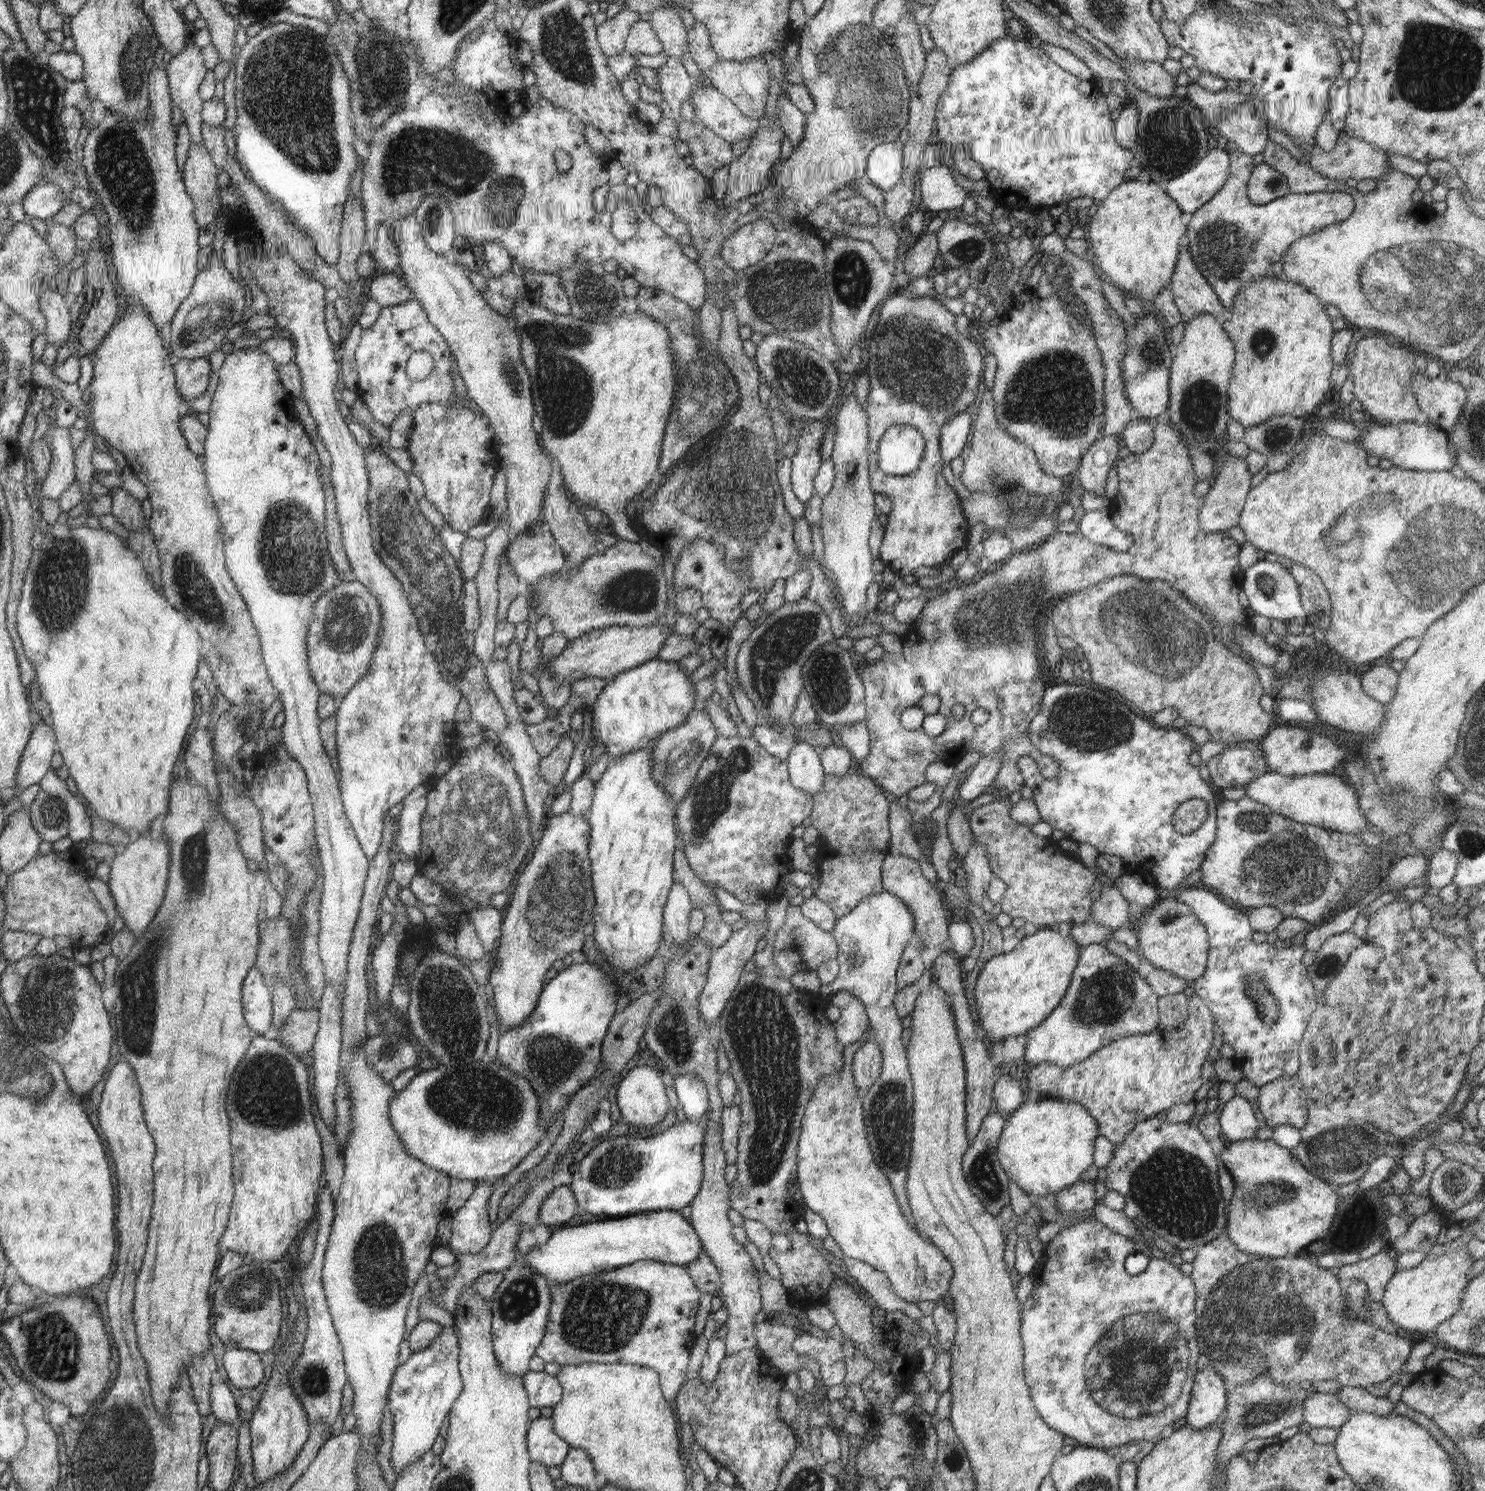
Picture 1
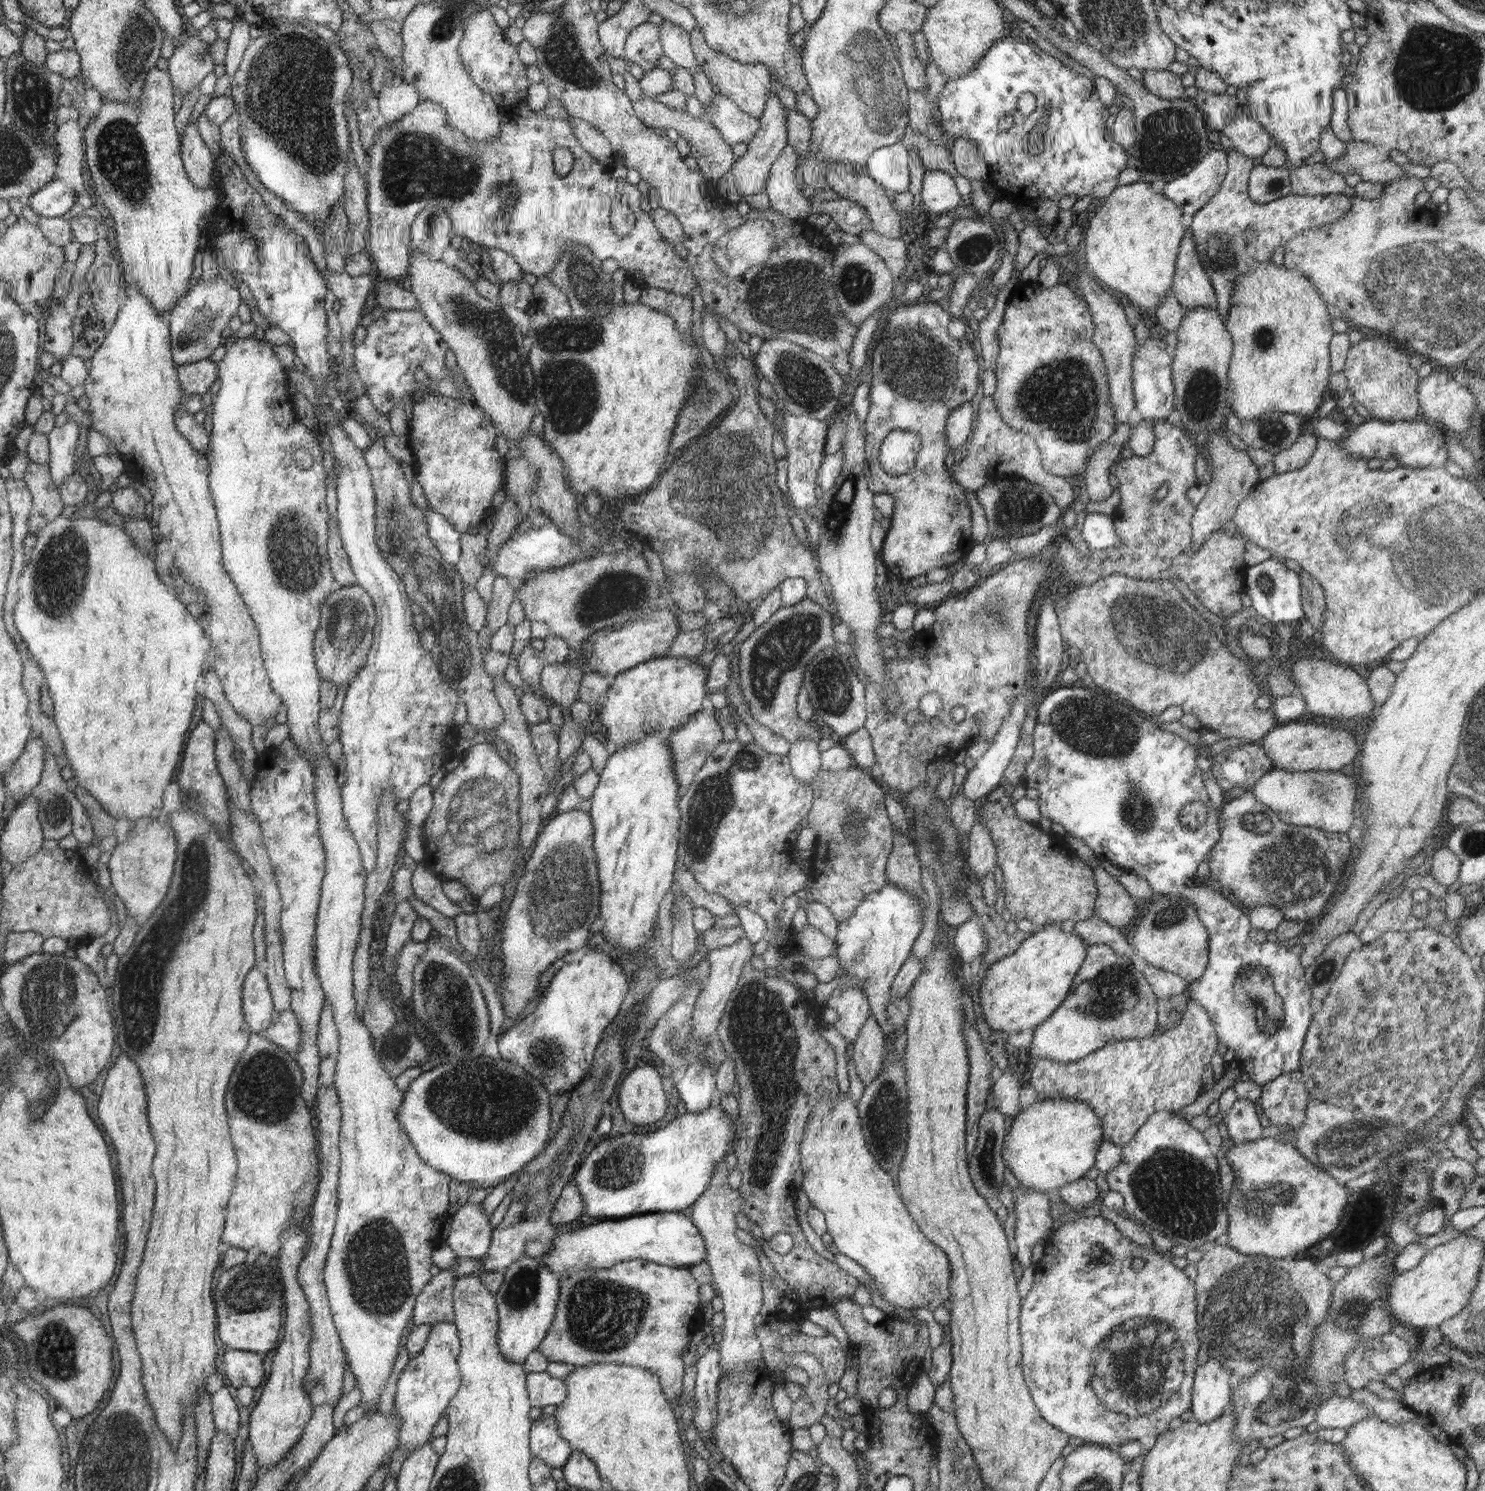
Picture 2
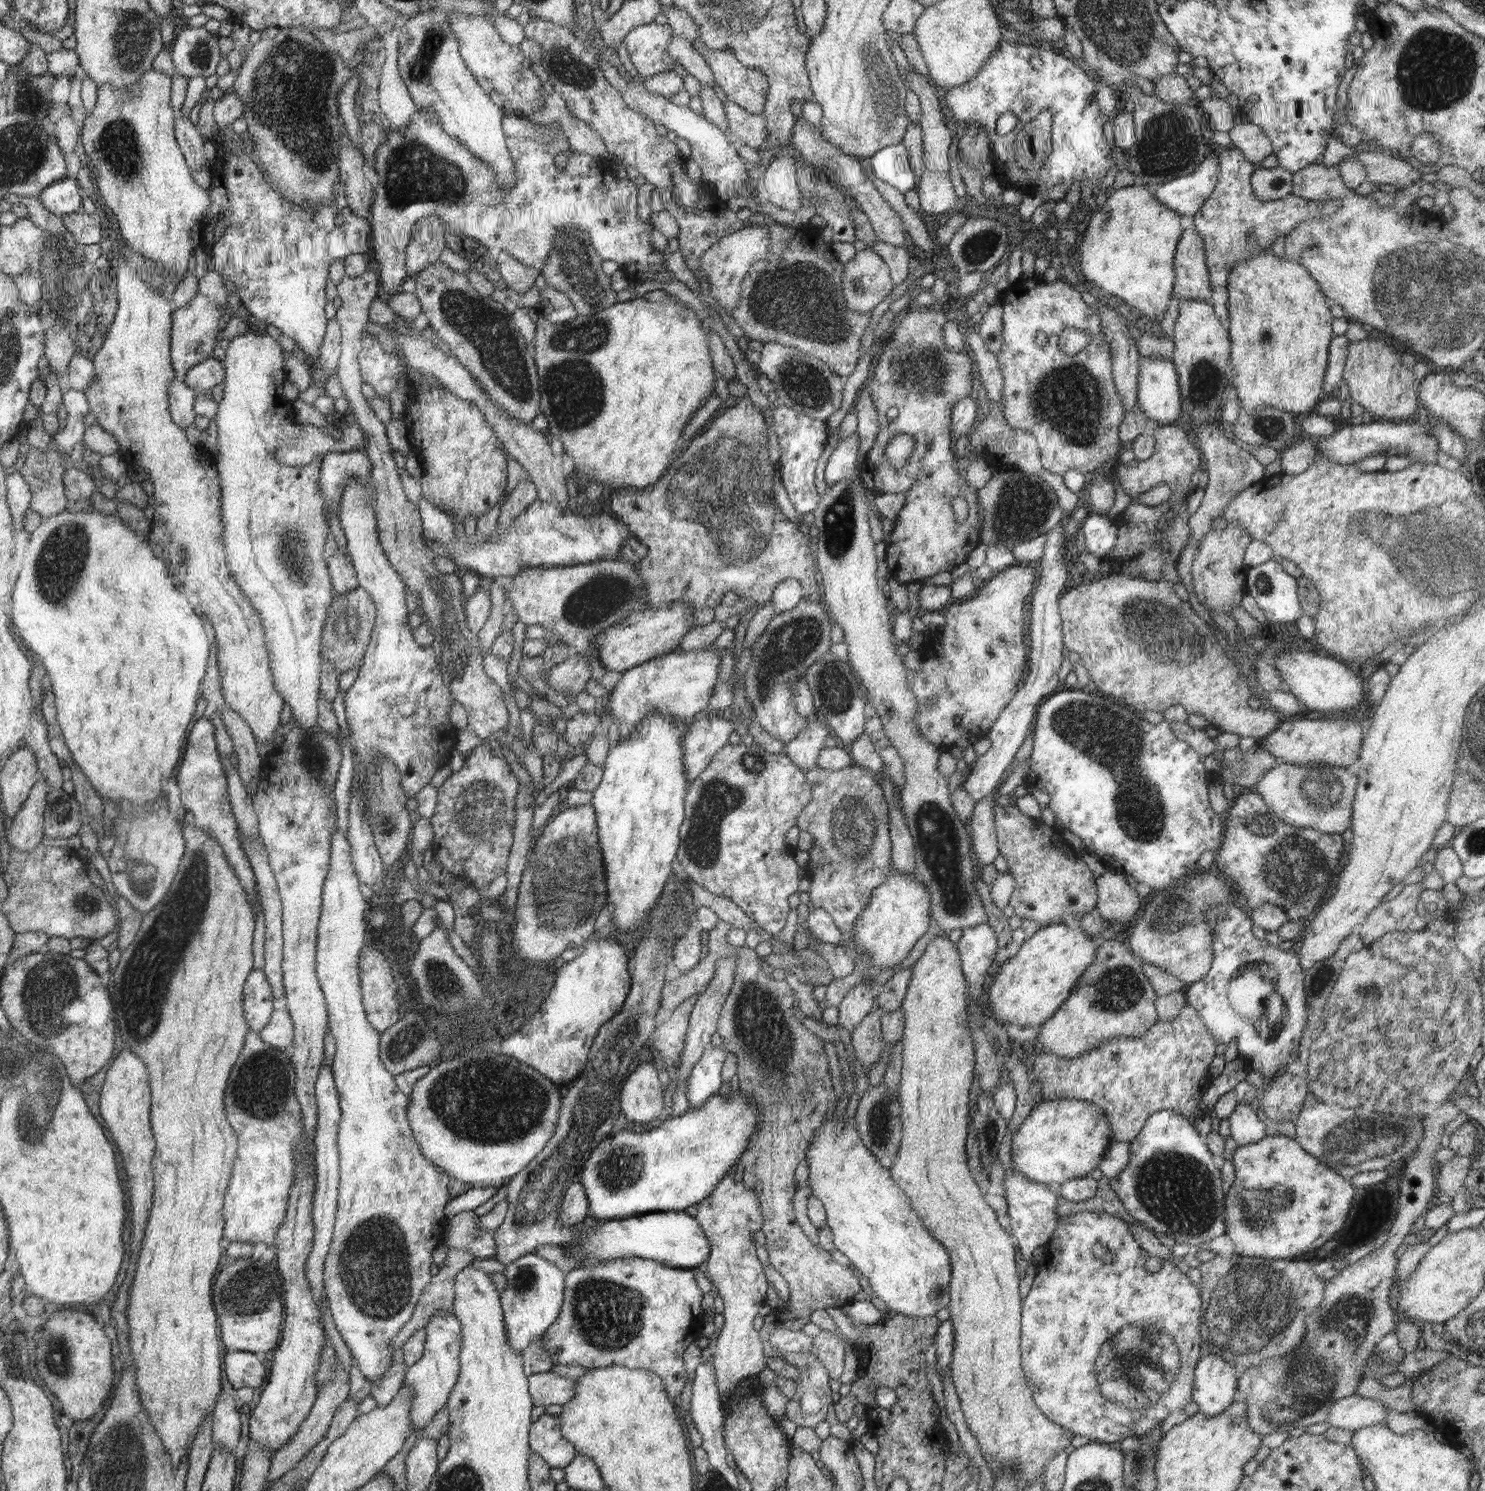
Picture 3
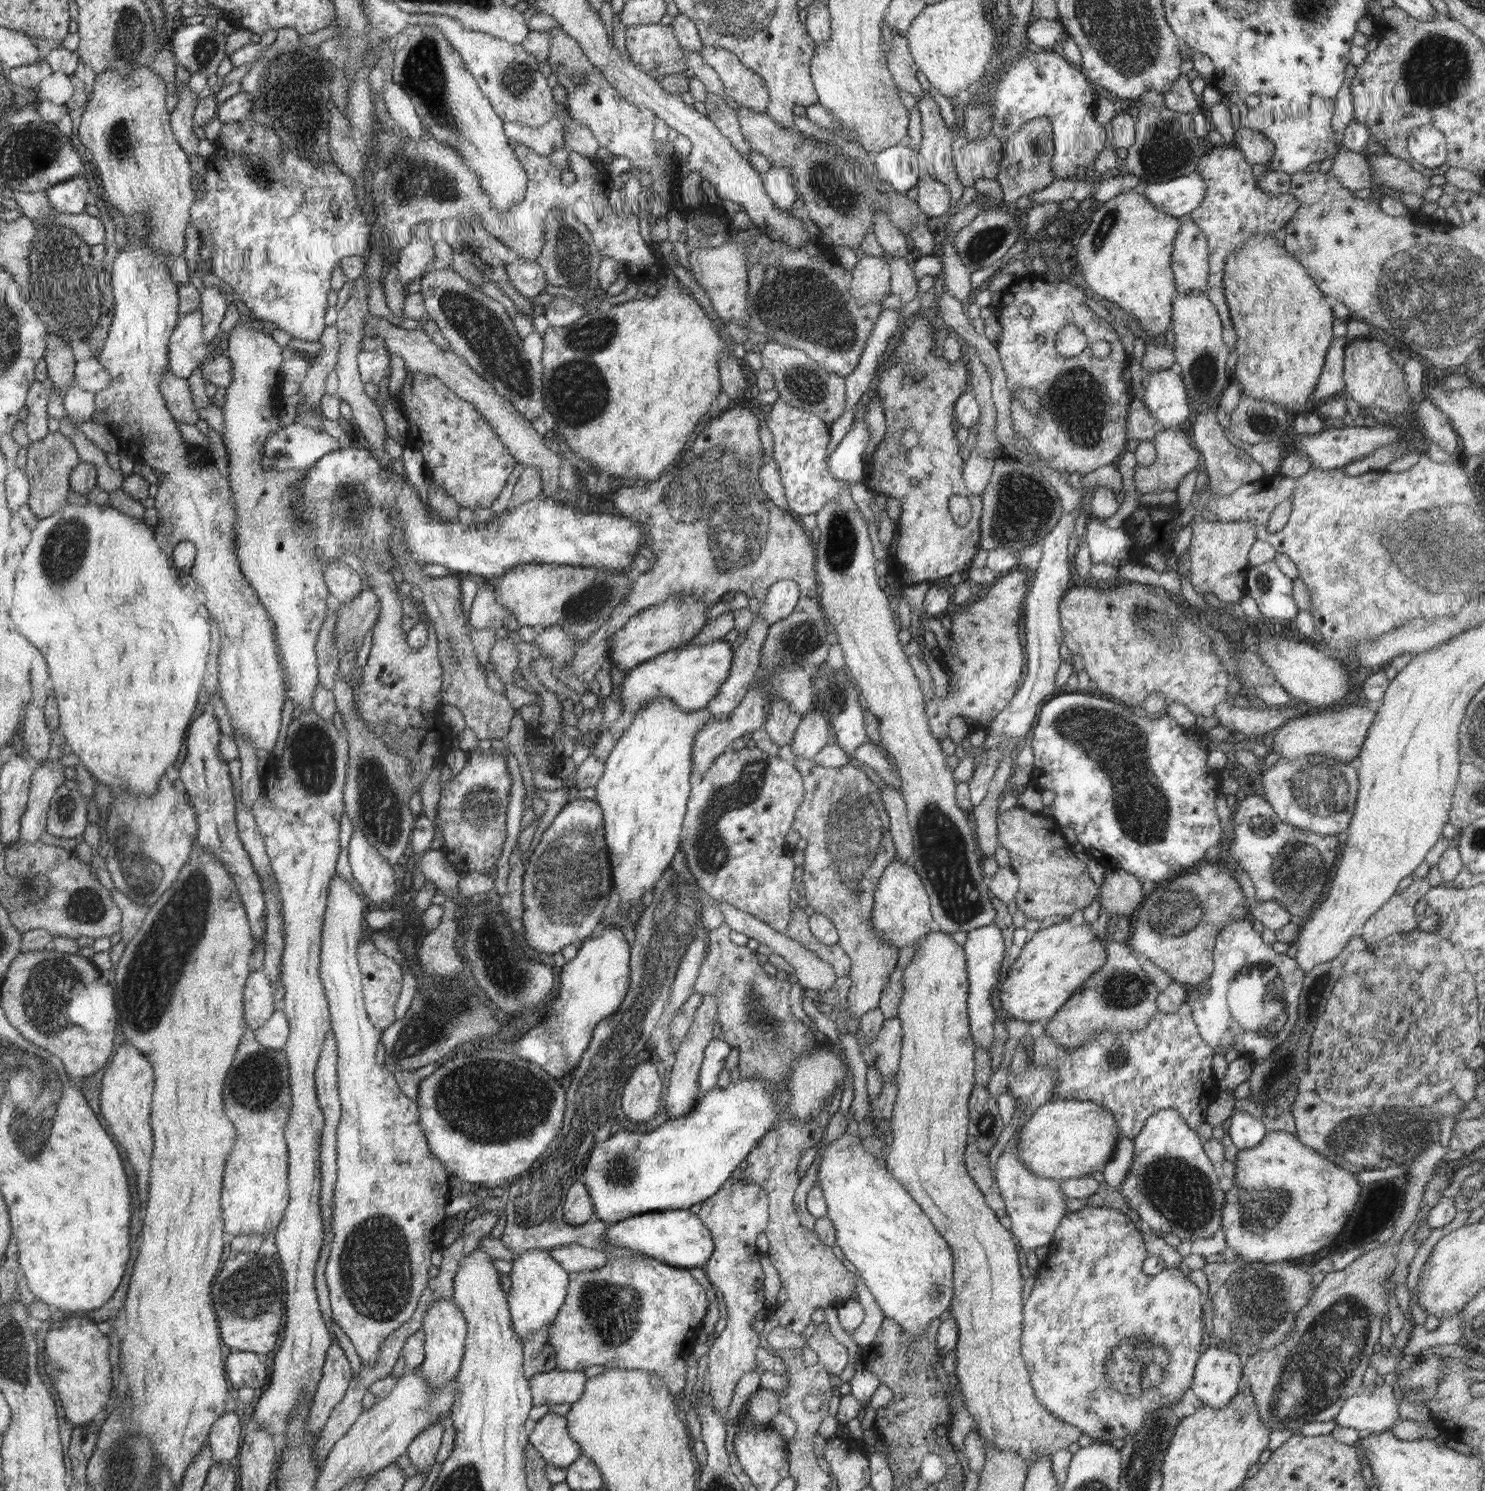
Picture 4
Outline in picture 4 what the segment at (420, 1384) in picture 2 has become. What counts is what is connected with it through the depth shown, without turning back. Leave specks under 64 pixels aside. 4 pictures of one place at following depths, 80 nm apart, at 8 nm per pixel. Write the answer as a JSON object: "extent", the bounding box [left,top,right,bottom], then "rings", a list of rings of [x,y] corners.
{"extent":[415,1298,469,1388],"rings":[[[441,1298],[426,1311],[421,1330],[425,1334],[425,1357],[415,1372],[420,1372],[421,1376],[425,1376],[431,1388],[437,1388],[450,1379],[454,1379],[458,1375],[458,1370],[461,1370],[469,1327],[464,1312],[457,1307],[453,1298]]]}

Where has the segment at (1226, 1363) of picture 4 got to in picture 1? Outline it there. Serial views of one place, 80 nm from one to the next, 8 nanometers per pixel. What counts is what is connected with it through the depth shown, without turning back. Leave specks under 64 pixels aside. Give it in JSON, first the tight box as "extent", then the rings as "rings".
{"extent":[1185,1366,1228,1430],"rings":[[[1206,1366],[1198,1370],[1185,1414],[1185,1424],[1194,1430],[1202,1430],[1219,1422],[1225,1412],[1228,1392],[1215,1368]]]}

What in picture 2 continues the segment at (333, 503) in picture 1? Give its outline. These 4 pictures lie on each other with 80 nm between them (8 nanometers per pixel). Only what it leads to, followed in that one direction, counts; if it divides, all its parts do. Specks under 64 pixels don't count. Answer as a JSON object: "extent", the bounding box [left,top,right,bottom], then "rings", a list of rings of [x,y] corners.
{"extent":[329,517,356,588],"rings":[[[336,517],[330,519],[329,559],[332,565],[333,576],[342,588],[356,583],[355,574],[349,563],[349,556],[345,553],[342,539],[339,535],[339,526]]]}

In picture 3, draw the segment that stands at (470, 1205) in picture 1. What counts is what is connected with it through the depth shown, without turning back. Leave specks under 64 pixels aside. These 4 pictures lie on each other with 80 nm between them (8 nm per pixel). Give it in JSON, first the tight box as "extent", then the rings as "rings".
{"extent":[443,1211,496,1259],"rings":[[[462,1211],[451,1218],[443,1232],[443,1242],[450,1248],[467,1250],[476,1259],[494,1258],[496,1252],[493,1231],[481,1229],[477,1224],[480,1214]]]}

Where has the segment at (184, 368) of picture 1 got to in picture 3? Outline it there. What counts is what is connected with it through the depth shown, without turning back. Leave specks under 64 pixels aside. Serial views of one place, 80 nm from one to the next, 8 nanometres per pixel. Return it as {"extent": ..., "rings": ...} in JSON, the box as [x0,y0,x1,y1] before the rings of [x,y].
{"extent":[182,356,226,394],"rings":[[[214,356],[204,359],[185,374],[186,376],[182,378],[183,382],[200,394],[204,394],[206,390],[223,383],[224,378],[226,378],[224,365],[221,360],[216,359]]]}

